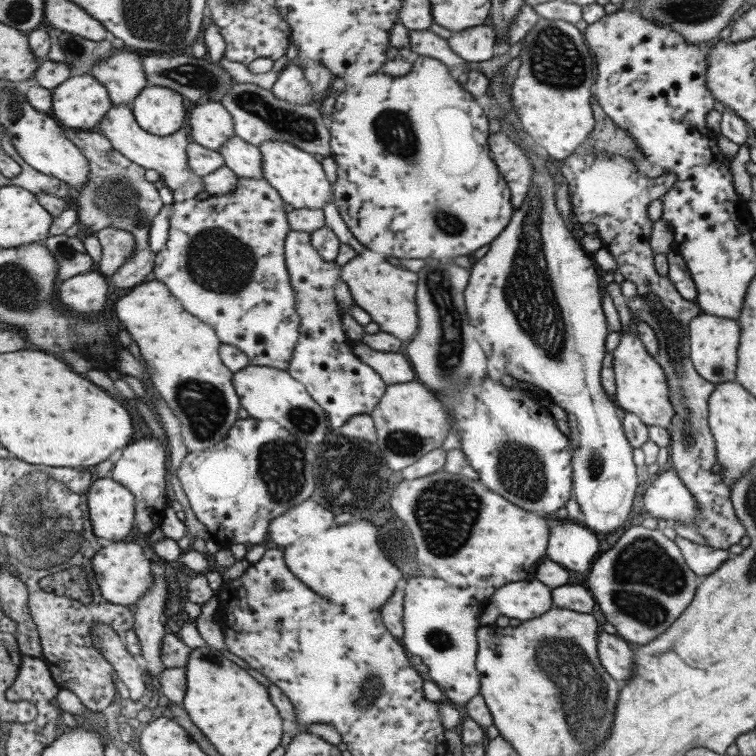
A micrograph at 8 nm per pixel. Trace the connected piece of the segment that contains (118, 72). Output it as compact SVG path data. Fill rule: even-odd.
M125 51L99 61L90 74L107 87L115 105L131 107L145 88L151 86L144 71L144 59Z

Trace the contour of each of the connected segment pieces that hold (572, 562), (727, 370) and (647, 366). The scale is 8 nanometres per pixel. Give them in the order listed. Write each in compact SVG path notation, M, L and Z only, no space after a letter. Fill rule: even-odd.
M553 520L552 537L548 544L548 558L567 570L586 575L599 558L602 536L583 523Z
M699 312L689 321L687 328L689 358L697 374L714 385L732 381L740 333L738 321Z
M629 331L621 332L619 342L611 354L615 385L615 392L612 395L616 403L626 413L640 417L647 426L671 427L674 412L669 399L667 379L663 368L649 356L643 342L637 340L637 336L629 334Z

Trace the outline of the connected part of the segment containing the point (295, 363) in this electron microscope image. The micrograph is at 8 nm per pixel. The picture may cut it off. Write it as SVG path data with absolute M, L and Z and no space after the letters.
M291 229L285 250L301 317L300 339L288 371L305 384L311 396L328 412L331 428L340 429L357 415L371 415L384 398L388 384L372 365L361 362L351 351L352 340L343 330L343 311L335 298L335 282L343 281L342 266L325 260L317 252L310 232Z

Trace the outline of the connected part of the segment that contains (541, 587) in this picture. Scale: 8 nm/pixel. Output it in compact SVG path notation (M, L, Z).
M535 578L505 584L491 597L480 616L480 623L493 625L500 616L508 616L516 623L536 619L555 606L552 588Z

